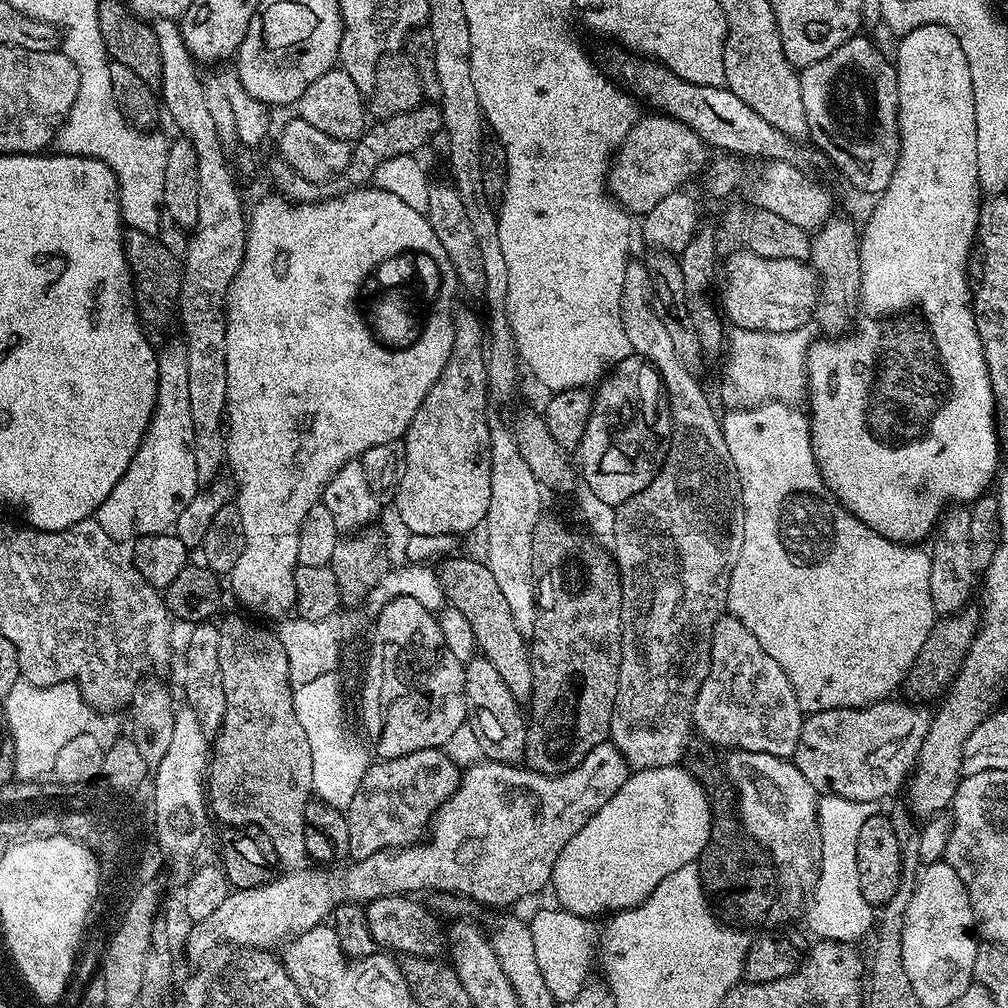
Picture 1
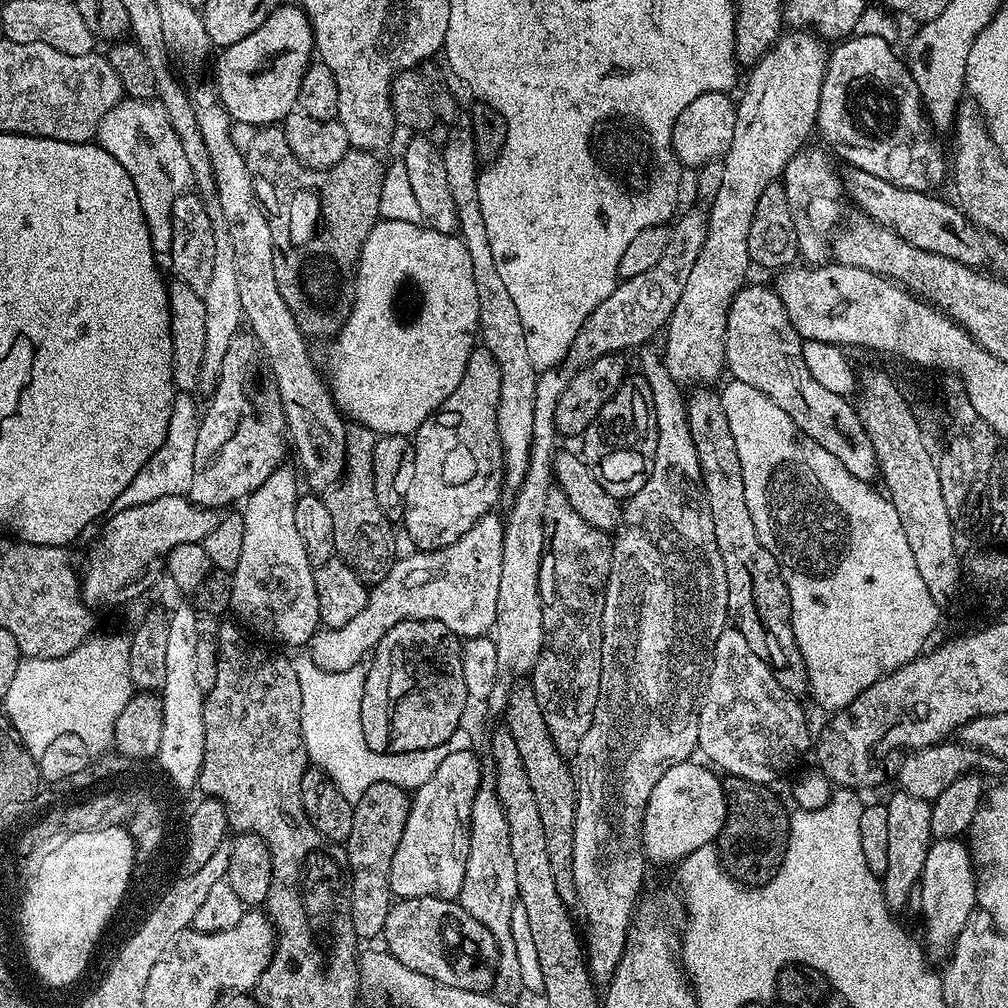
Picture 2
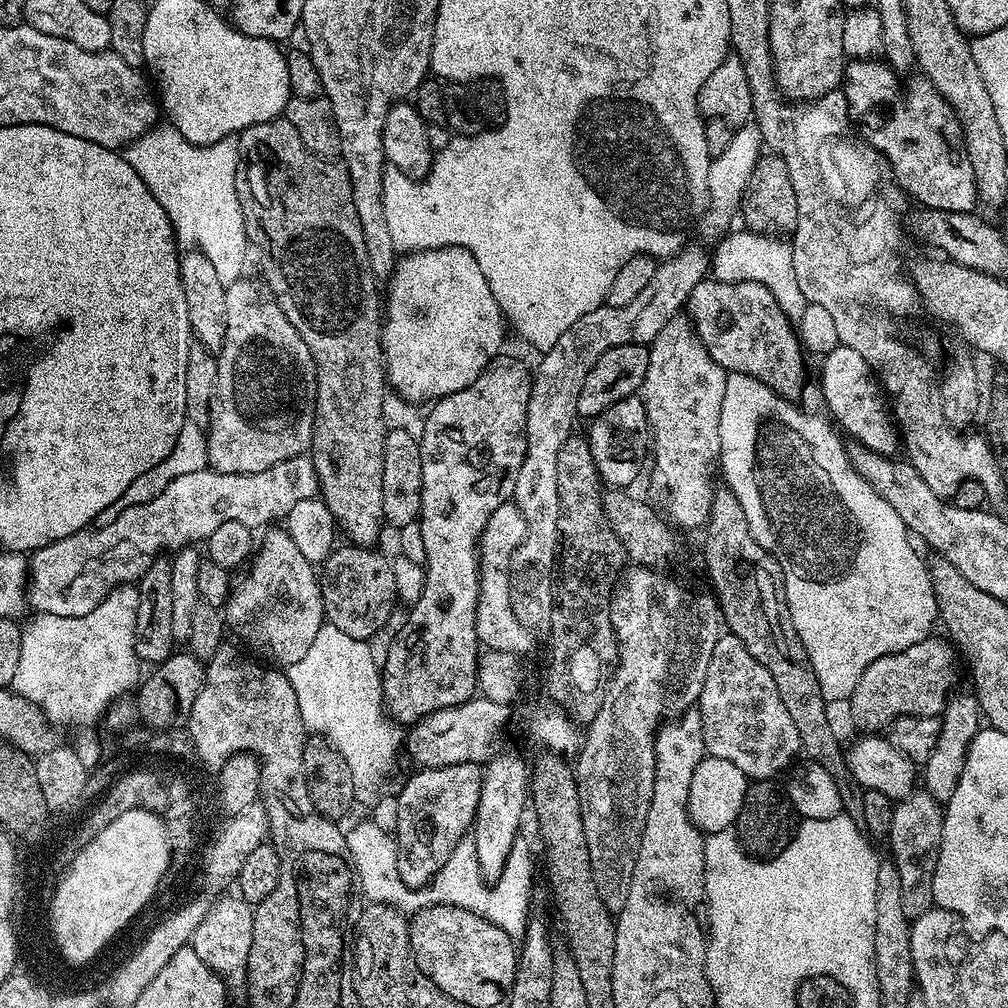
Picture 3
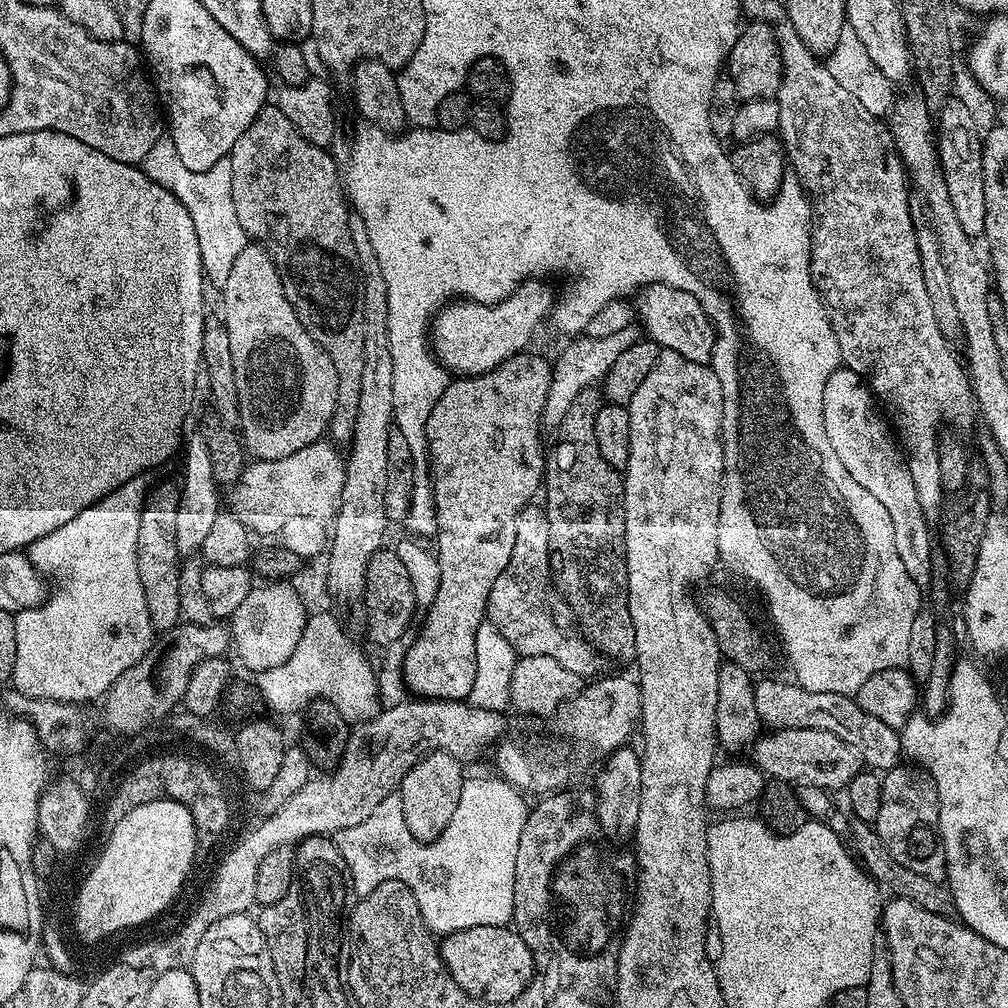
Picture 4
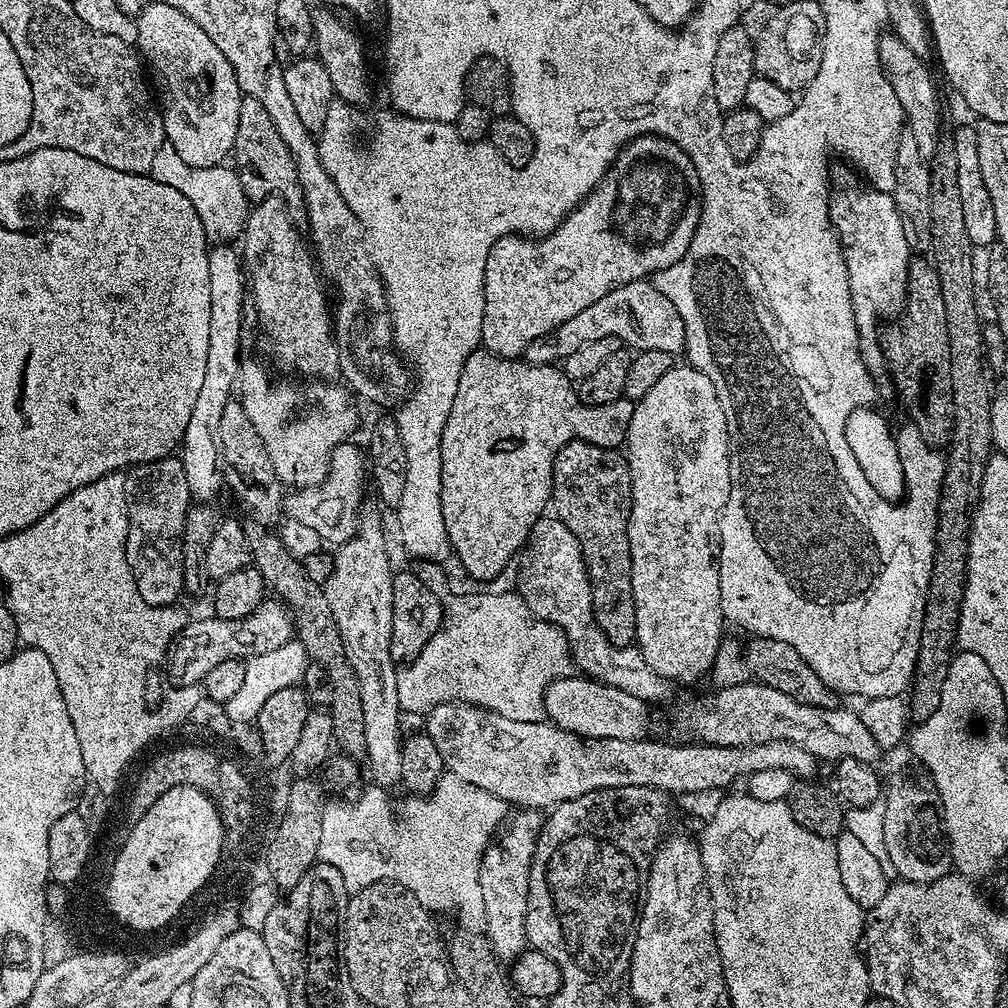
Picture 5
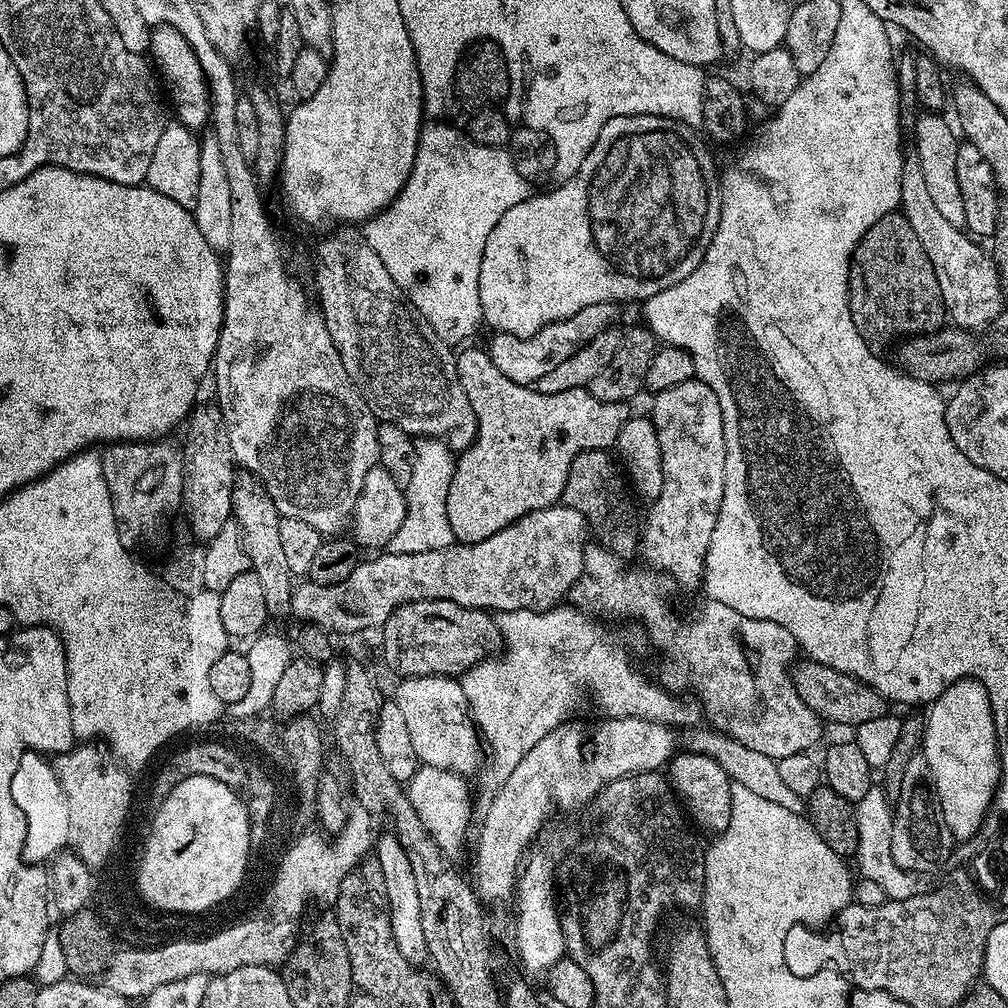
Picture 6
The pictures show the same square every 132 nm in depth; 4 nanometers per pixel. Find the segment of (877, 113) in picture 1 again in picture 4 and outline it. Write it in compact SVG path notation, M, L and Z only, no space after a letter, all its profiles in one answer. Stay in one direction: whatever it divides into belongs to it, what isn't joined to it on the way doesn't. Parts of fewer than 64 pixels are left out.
M950 98L938 113L938 153L940 165L944 168L946 190L950 190L950 203L954 206L954 214L958 214L958 222L962 222L962 230L973 238L984 236L986 226L986 186L982 174L982 154L984 142L982 128L976 125L976 116L968 104L957 98Z

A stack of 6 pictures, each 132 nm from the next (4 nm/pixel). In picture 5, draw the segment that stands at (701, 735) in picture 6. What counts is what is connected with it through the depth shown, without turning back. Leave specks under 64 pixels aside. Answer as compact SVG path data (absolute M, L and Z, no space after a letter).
M583 674L559 676L544 692L544 715L557 728L589 740L639 740L647 737L649 705Z

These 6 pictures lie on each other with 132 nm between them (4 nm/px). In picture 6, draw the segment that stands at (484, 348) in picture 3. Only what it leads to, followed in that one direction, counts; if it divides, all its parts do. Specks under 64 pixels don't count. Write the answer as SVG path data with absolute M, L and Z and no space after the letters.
M615 116L602 126L594 146L589 148L580 169L569 180L563 181L561 188L552 188L545 196L530 194L522 202L510 206L502 218L490 230L482 250L482 266L478 274L478 298L480 314L485 325L492 327L493 333L505 332L515 336L538 334L542 326L550 326L559 320L586 310L591 304L615 304L624 300L646 302L654 294L682 282L700 265L720 221L720 177L721 169L716 169L716 160L710 149L704 145L705 137L689 124L671 120L668 116Z

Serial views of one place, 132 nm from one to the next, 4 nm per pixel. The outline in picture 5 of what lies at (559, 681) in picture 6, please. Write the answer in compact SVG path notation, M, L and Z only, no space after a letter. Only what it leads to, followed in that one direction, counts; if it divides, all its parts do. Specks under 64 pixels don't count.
M519 591L512 592L484 592L476 600L476 613L473 616L452 616L445 615L444 621L440 624L440 629L430 638L430 642L426 642L426 646L422 646L420 653L404 667L401 667L396 674L398 682L398 702L400 703L401 713L421 712L427 714L440 704L449 702L463 702L465 704L473 704L479 708L489 708L492 712L502 714L506 718L514 718L514 722L536 722L541 723L545 719L544 715L544 692L552 685L553 680L557 680L559 676L567 676L573 671L574 665L568 647L568 639L562 634L562 630L558 630L558 626L554 626L545 620L538 620L532 615L532 611L526 606L526 602L520 596Z

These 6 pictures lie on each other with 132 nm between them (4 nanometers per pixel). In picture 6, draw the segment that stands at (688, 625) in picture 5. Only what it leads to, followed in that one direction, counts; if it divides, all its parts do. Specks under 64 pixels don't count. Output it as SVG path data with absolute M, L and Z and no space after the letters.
M698 379L681 382L679 386L670 386L670 390L662 390L661 392L655 393L653 400L656 401L652 404L650 419L652 425L656 427L658 446L662 454L662 492L658 494L656 500L651 501L649 508L652 509L648 512L648 520L646 516L646 519L643 521L639 551L642 553L642 556L644 552L645 561L643 560L643 563L649 569L663 574L669 581L671 581L670 579L677 580L684 588L692 588L695 584L699 585L704 578L706 554L710 550L710 538L716 529L718 514L720 513L720 506L722 504L722 494L724 493L724 486L726 484L726 438L724 437L724 427L722 426L722 406L718 406L718 394L714 394L714 390L710 390L710 386L706 386L706 382Z

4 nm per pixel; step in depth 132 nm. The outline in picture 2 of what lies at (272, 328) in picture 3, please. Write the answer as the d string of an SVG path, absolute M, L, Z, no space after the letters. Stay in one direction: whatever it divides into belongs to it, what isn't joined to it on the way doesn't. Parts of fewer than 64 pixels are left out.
M237 334L230 342L230 350L226 350L226 358L222 358L222 370L216 380L216 388L210 394L209 400L212 401L209 402L208 409L203 409L200 418L198 442L194 446L194 478L190 478L186 493L188 499L199 508L224 510L229 506L236 506L236 503L239 505L247 501L252 492L258 490L258 486L262 486L266 478L270 478L270 474L285 463L284 408L280 405L280 397L275 391L268 389L267 392L256 381L256 376L252 373L256 368L256 356L258 360L256 337L251 334Z

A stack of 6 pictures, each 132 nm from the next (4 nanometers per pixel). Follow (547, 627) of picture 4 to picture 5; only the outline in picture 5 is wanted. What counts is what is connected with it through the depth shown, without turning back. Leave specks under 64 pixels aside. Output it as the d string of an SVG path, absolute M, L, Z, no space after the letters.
M545 514L534 522L527 544L518 553L519 564L520 596L536 619L550 622L562 630L568 639L572 663L583 675L600 684L626 690L626 694L634 694L634 698L649 706L654 706L658 700L671 698L673 685L646 666L646 658L642 658L639 648L615 645L606 634L602 634L602 626L598 626L594 618L592 591L580 547L559 516Z

